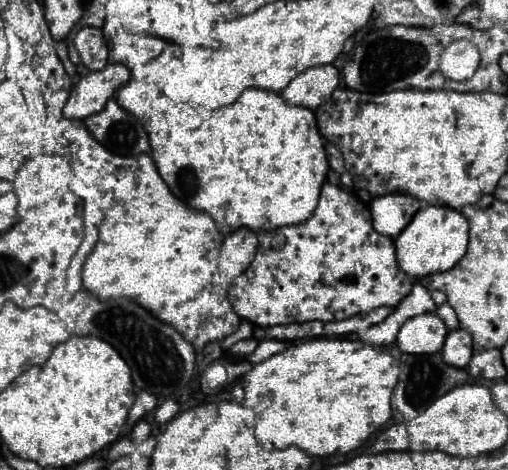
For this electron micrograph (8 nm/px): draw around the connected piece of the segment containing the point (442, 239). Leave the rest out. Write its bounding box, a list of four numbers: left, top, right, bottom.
[395,206,469,276]

